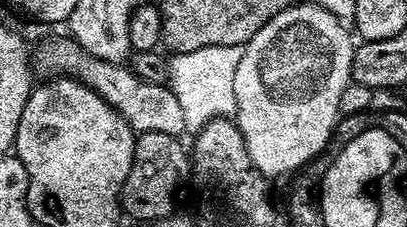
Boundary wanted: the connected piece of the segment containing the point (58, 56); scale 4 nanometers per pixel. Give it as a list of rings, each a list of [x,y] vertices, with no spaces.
[[[72,37],[57,38],[50,46],[45,46],[41,51],[36,51],[35,62],[41,65],[45,76],[56,72],[61,76],[77,79],[85,86],[90,86],[111,108],[115,108],[132,126],[134,131],[140,132],[167,132],[168,134],[180,135],[185,130],[182,109],[172,94],[168,85],[149,83],[134,74],[128,65],[119,62],[104,62],[95,56],[91,56],[80,44],[73,41]]]

